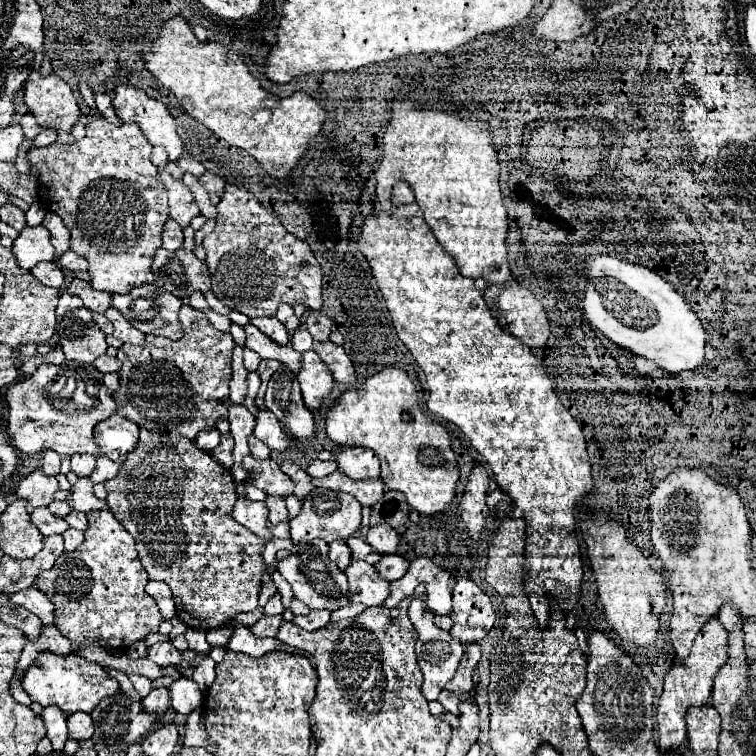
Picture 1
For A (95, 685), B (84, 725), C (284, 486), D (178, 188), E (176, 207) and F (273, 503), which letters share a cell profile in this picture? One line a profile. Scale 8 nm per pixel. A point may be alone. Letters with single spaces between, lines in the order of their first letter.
A
B
C
D E
F

